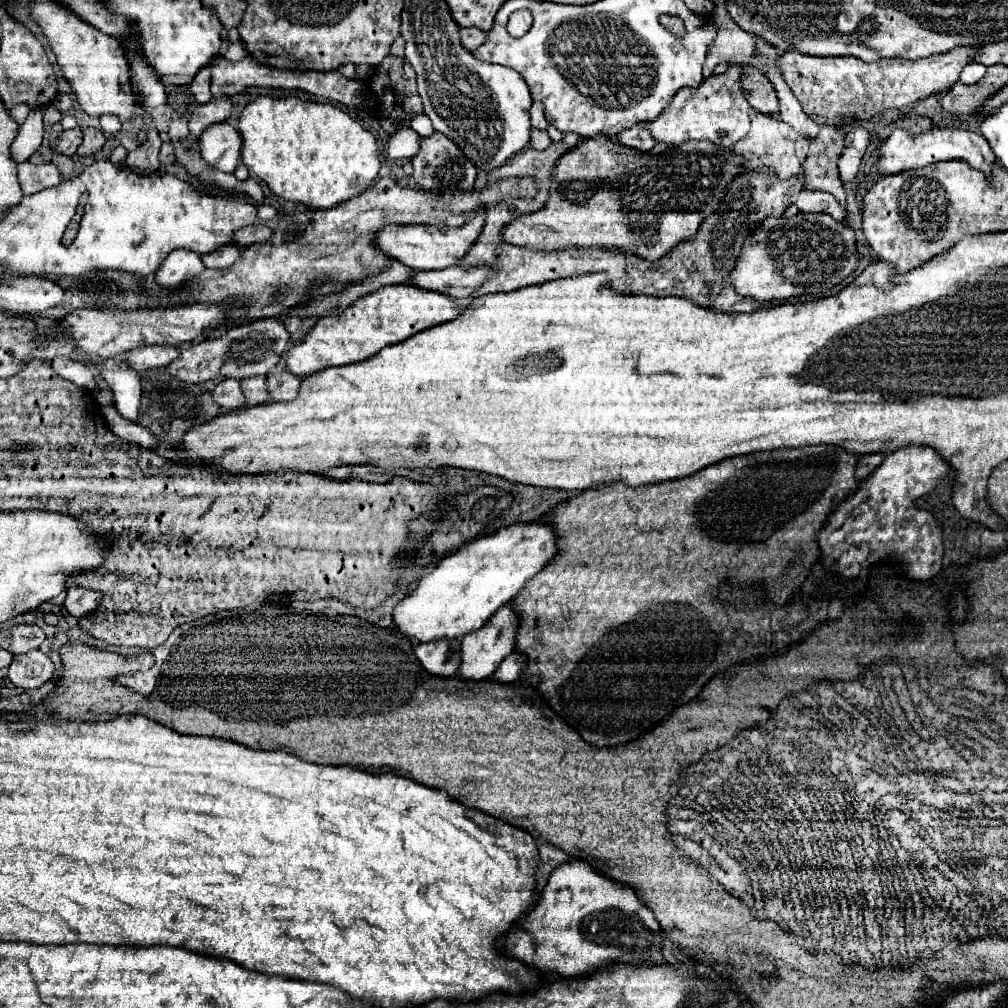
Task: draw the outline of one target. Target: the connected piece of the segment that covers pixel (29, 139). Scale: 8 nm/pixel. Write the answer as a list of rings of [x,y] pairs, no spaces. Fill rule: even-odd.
[[[34,109],[28,119],[24,121],[24,125],[18,129],[18,135],[10,147],[10,157],[16,163],[24,163],[28,161],[28,157],[40,147],[42,143],[42,135],[44,135],[44,127],[42,127],[42,113],[40,109]]]

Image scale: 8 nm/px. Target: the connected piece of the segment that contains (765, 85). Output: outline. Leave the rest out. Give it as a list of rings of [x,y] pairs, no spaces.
[[[744,65],[744,95],[750,107],[762,115],[774,115],[778,111],[776,91],[766,75],[762,75],[756,67]]]

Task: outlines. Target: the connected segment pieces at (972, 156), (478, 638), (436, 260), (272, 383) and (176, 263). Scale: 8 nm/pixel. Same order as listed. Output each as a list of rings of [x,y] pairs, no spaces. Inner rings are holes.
[[[896,129],[888,141],[882,145],[880,149],[880,173],[882,175],[892,175],[892,173],[900,173],[906,169],[916,169],[916,167],[926,167],[930,163],[938,163],[938,161],[952,161],[952,159],[960,159],[966,161],[972,169],[982,171],[986,177],[992,173],[992,167],[996,165],[996,155],[992,153],[988,141],[984,137],[980,137],[980,133],[968,131],[968,129],[934,129],[930,133],[922,133],[922,135],[908,135],[902,129]]]
[[[504,605],[500,607],[490,619],[488,623],[478,629],[478,631],[472,631],[468,633],[462,643],[460,643],[460,649],[462,649],[462,663],[458,667],[458,677],[462,679],[472,679],[472,681],[480,681],[480,679],[488,679],[492,677],[492,673],[496,671],[496,667],[504,661],[504,657],[508,657],[512,651],[514,651],[514,635],[516,635],[516,629],[518,629],[518,623],[516,623],[516,613],[512,609],[512,605]]]
[[[476,213],[468,225],[464,227],[446,227],[446,225],[412,225],[412,227],[388,227],[380,231],[378,245],[392,253],[400,263],[408,265],[414,271],[432,271],[432,269],[446,269],[460,261],[470,247],[478,241],[480,231],[484,227],[484,213]]]
[[[282,371],[278,375],[268,375],[268,387],[270,387],[272,401],[292,401],[300,391],[300,383],[302,379],[288,371]]]
[[[176,249],[164,259],[164,265],[160,265],[160,269],[156,271],[156,281],[162,289],[174,291],[186,279],[190,279],[202,271],[204,271],[204,263],[202,263],[200,255],[190,253],[188,249]]]

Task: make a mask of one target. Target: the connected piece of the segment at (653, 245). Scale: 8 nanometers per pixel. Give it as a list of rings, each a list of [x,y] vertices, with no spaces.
[[[596,137],[596,139],[586,139],[582,145],[574,147],[572,151],[568,151],[564,157],[560,157],[560,165],[556,165],[552,177],[554,177],[554,183],[552,183],[552,189],[550,189],[550,199],[548,199],[548,205],[544,209],[540,209],[540,213],[532,213],[530,217],[518,217],[512,225],[506,225],[504,227],[504,241],[510,243],[510,245],[518,245],[518,247],[530,247],[534,251],[562,251],[562,249],[570,249],[570,247],[578,247],[578,249],[622,249],[622,251],[630,251],[646,261],[658,261],[660,257],[668,255],[676,245],[684,243],[684,241],[692,241],[696,237],[696,231],[700,227],[700,223],[704,221],[706,215],[710,213],[716,213],[718,211],[718,205],[726,193],[726,187],[734,181],[736,175],[740,175],[744,171],[744,165],[738,163],[734,157],[734,151],[730,147],[718,147],[718,145],[712,145],[710,141],[684,141],[682,145],[672,145],[672,147],[666,147],[664,151],[654,151],[654,153],[640,153],[636,149],[628,149],[616,141],[612,141],[610,137]]]

